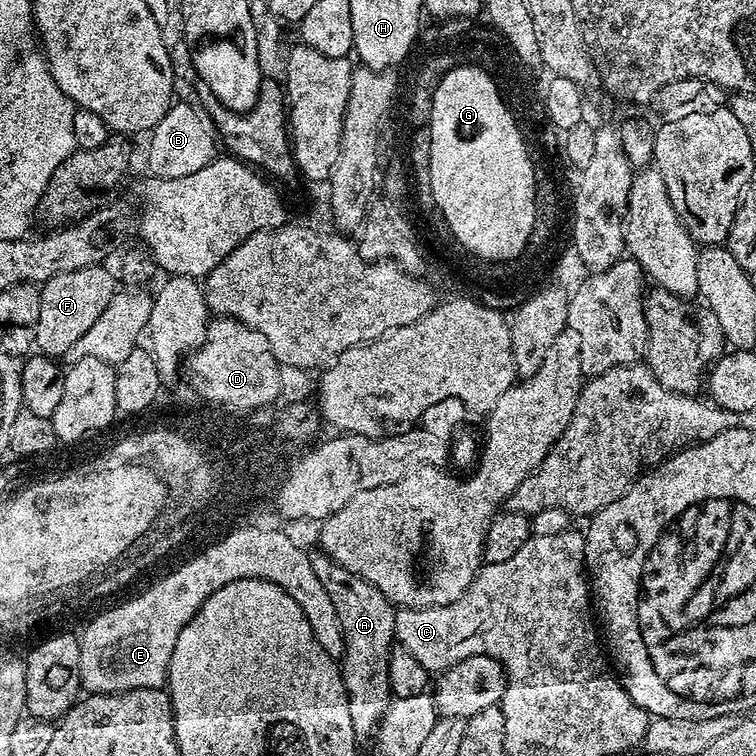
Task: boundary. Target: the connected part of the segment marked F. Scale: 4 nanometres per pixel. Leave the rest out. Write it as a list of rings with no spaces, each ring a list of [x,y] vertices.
[[[95,264],[89,268],[79,268],[58,274],[50,278],[40,288],[40,305],[38,306],[38,326],[36,327],[35,347],[45,356],[63,357],[94,326],[98,314],[106,310],[112,293],[118,284],[107,272],[107,267]]]

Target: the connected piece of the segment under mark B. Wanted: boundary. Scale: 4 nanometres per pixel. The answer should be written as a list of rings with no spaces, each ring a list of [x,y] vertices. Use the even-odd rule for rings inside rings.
[[[173,103],[160,121],[150,129],[148,140],[148,176],[158,180],[186,178],[211,160],[217,159],[218,137],[215,126],[195,103]]]

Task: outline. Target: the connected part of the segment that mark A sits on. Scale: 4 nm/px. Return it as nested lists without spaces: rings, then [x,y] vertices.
[[[316,554],[311,557],[310,563],[337,615],[337,626],[344,643],[344,652],[338,663],[353,732],[358,738],[371,737],[392,696],[388,681],[388,654],[394,644],[397,609],[373,584],[367,584],[361,576],[338,566],[338,562],[330,557]]]

